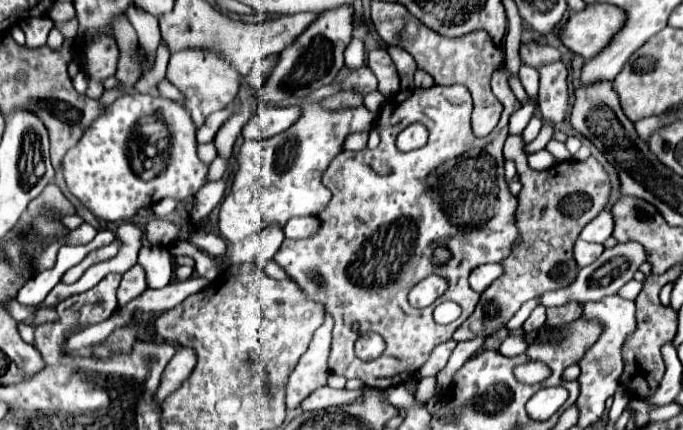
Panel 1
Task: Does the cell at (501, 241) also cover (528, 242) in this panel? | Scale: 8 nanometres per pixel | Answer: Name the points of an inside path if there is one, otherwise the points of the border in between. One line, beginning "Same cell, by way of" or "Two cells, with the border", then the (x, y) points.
Two cells, with the border (501, 263), (510, 256), (512, 248), (516, 245), (519, 238), (519, 230), (516, 224), (516, 210), (519, 204), (517, 196)

